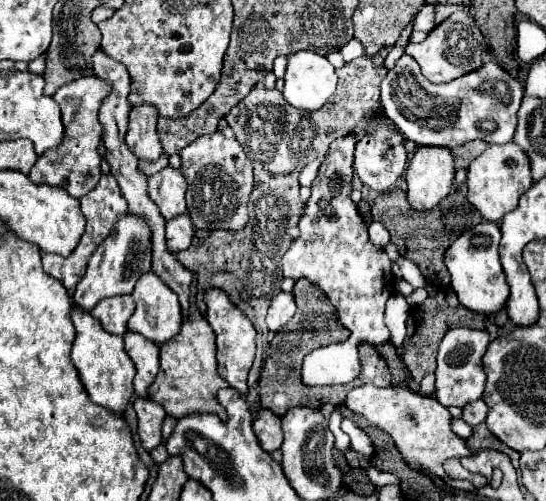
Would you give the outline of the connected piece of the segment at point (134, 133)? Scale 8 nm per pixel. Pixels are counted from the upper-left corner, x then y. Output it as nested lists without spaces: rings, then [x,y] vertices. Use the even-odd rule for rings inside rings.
[[[150,103],[130,107],[126,143],[138,159],[156,161],[163,153],[162,143],[160,143],[158,131],[156,131],[158,117],[160,117],[158,109],[154,109],[154,105],[150,105]]]

